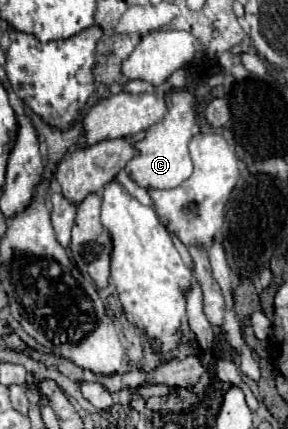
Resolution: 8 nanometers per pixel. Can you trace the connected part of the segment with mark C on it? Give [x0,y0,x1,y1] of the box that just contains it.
[125,92,199,188]

